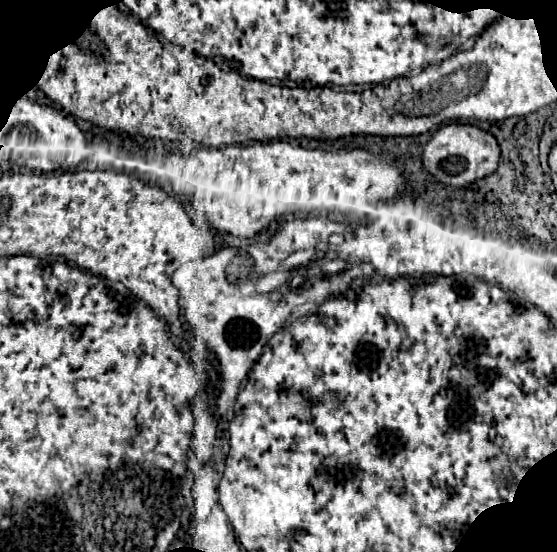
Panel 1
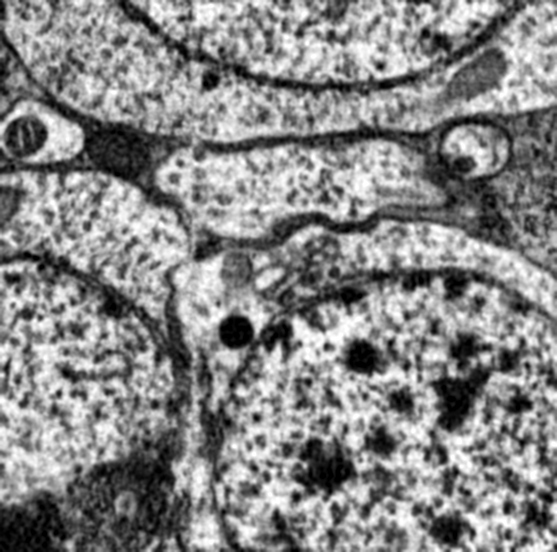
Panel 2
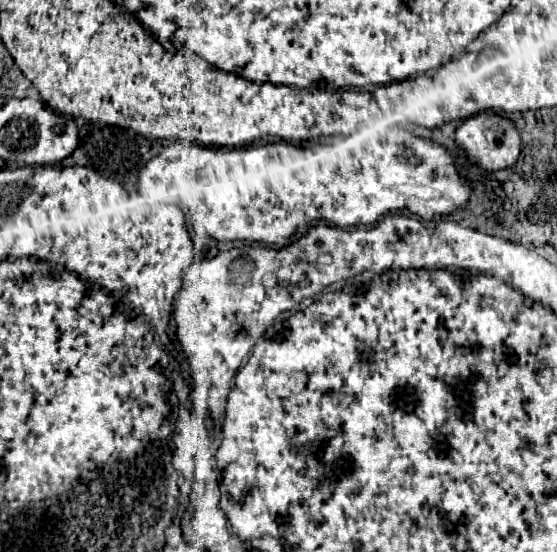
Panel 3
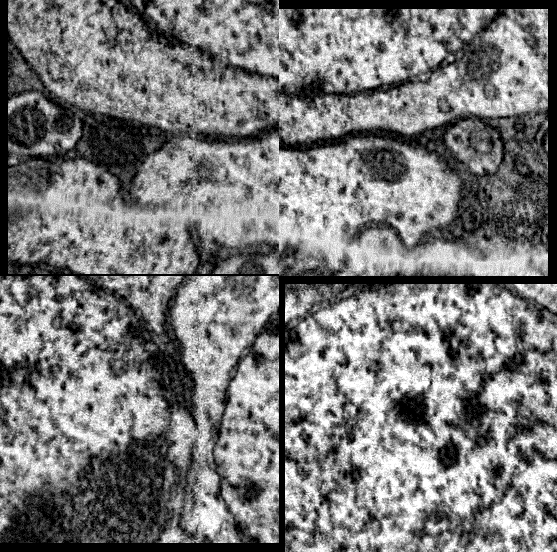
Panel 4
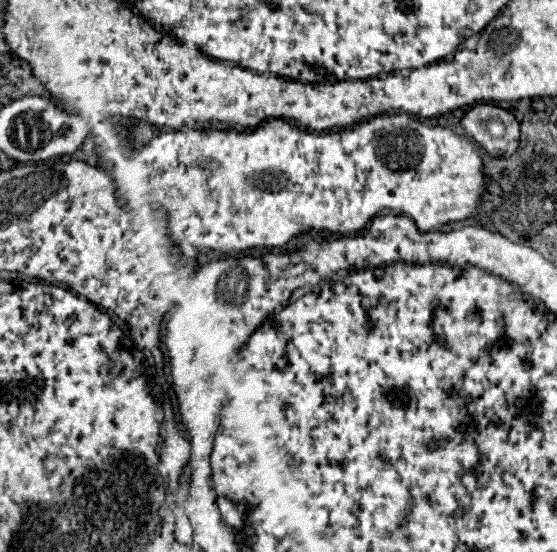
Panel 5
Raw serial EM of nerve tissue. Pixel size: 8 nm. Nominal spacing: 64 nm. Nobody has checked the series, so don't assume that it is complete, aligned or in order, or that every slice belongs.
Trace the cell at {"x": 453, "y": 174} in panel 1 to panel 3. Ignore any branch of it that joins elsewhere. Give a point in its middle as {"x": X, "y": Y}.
{"x": 491, "y": 142}

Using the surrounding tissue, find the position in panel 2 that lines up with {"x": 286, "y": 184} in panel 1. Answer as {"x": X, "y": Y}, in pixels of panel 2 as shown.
{"x": 292, "y": 184}

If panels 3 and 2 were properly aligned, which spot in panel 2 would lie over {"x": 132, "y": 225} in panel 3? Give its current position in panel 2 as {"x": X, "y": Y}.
{"x": 127, "y": 228}

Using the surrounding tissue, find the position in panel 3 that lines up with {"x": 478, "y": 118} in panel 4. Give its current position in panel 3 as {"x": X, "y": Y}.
{"x": 499, "y": 108}

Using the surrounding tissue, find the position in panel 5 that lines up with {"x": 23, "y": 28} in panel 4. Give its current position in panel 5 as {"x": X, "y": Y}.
{"x": 26, "y": 36}

